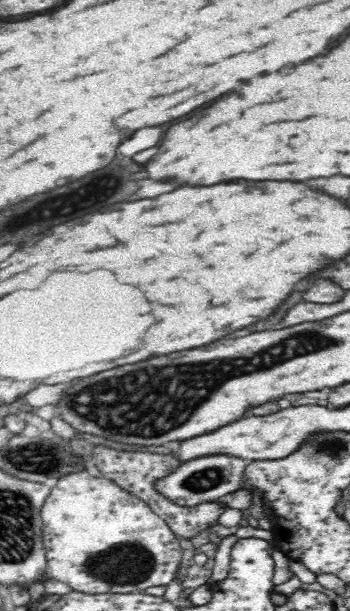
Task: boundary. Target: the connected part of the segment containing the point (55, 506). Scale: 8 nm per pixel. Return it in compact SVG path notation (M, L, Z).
M87 469L67 473L50 488L41 510L43 544L50 578L65 582L71 590L85 594L142 592L151 586L167 585L181 562L179 538L144 501L105 477L91 475Z

